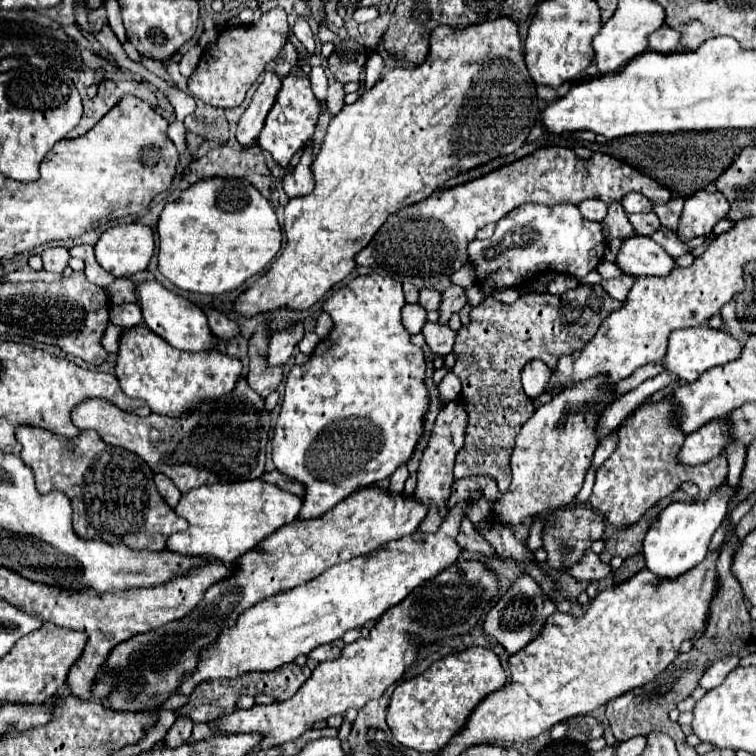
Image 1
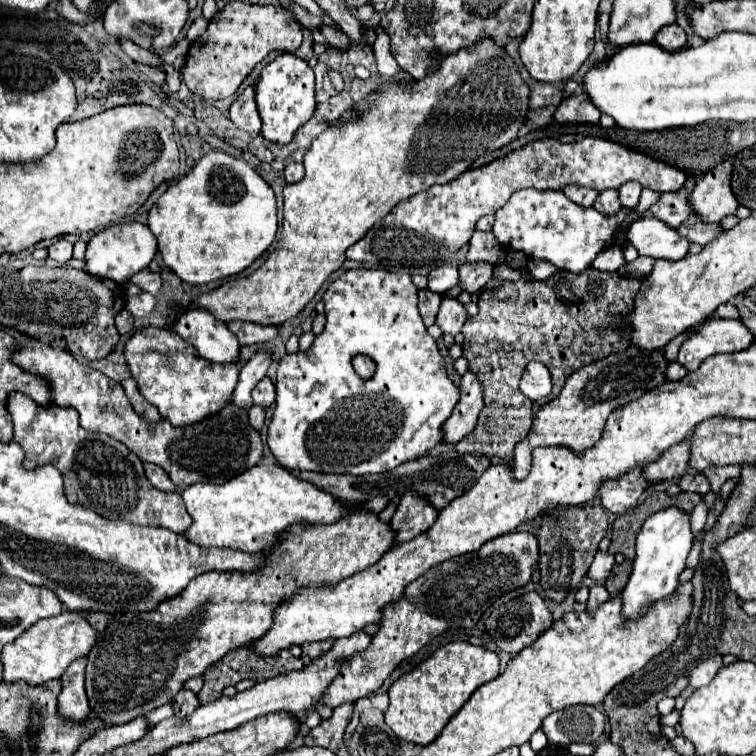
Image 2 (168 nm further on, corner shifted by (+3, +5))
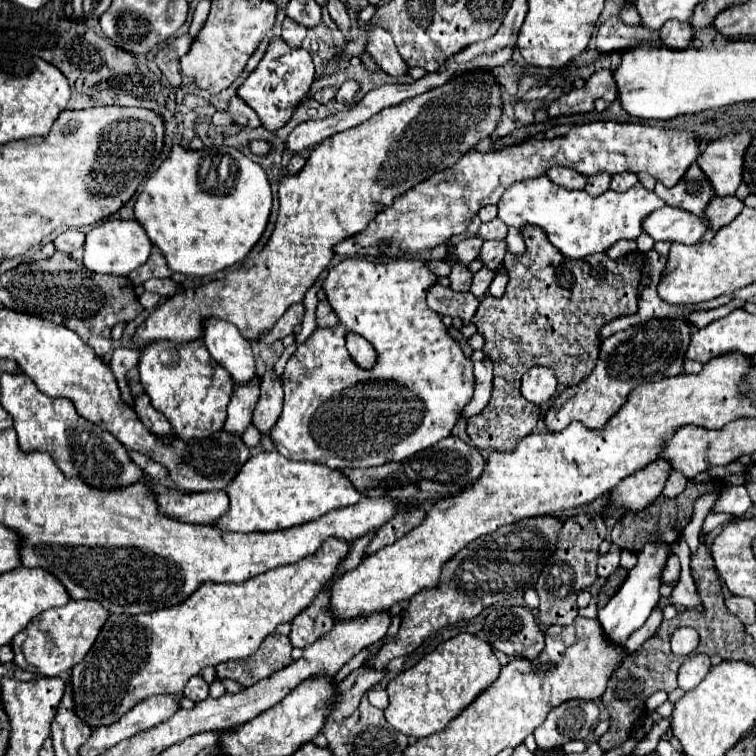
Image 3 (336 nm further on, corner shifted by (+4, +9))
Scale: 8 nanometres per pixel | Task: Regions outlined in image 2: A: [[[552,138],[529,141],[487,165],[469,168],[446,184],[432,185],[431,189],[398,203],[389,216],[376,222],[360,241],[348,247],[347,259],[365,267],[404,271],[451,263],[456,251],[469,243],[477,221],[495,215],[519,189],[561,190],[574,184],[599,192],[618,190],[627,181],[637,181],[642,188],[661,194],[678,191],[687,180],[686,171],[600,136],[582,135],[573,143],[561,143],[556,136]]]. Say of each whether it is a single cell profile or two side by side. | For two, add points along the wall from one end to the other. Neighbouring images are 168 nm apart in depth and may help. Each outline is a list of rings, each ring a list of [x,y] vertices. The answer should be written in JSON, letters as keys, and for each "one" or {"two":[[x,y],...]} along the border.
{"A":"one"}

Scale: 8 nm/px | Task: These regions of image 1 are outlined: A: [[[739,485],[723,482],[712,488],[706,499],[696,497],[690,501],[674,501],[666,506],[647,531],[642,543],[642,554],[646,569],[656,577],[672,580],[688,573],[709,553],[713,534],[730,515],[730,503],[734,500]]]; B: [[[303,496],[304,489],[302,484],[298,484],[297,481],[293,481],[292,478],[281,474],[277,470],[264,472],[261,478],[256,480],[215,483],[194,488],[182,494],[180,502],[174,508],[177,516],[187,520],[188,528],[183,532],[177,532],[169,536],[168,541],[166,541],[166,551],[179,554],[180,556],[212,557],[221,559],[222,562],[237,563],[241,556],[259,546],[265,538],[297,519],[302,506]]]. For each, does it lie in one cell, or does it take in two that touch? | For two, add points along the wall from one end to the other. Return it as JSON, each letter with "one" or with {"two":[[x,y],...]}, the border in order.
{"A":"one","B":{"two":[[259,479],[280,489],[301,497]]}}

